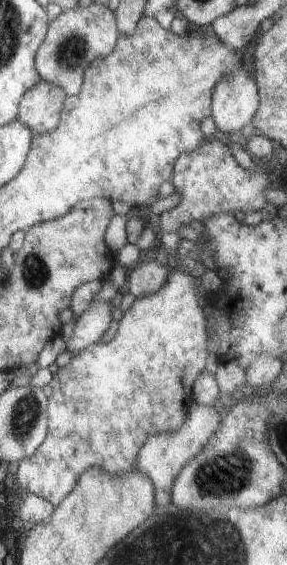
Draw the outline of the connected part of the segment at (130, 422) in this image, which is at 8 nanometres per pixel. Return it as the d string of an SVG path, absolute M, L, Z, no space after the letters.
M168 269L169 277L163 288L151 296L136 298L134 305L130 311L122 316L117 327L116 337L109 342L98 342L97 344L85 347L78 356L74 356L66 367L57 368L53 378L50 381L52 394L47 398L47 427L48 435L44 439L44 443L35 449L34 453L27 458L19 461L18 469L16 469L17 489L20 489L24 494L33 493L38 497L50 501L52 505L60 505L64 501L64 497L68 493L72 493L76 481L80 479L80 475L88 469L88 467L98 467L110 475L126 475L128 471L134 469L136 463L136 455L140 451L140 447L144 445L144 441L156 433L170 433L170 431L178 431L182 427L185 416L189 411L190 404L193 400L193 385L194 380L205 371L207 366L207 357L209 355L207 349L207 331L206 319L203 309L197 301L196 289L194 289L194 281L192 276L187 273L181 273Z

